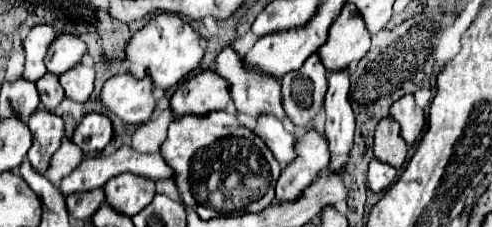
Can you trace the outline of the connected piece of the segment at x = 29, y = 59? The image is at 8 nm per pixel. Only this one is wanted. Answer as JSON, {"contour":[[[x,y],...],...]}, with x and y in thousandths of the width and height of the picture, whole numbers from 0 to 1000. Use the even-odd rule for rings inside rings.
{"contour":[[[73,110],[57,163],[49,172],[49,225],[53,225],[53,295],[49,295],[49,348],[53,357],[77,357],[89,330],[89,251],[102,207],[102,189],[118,163],[118,137],[98,110]]]}

